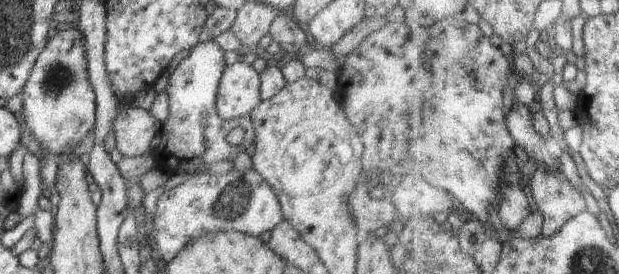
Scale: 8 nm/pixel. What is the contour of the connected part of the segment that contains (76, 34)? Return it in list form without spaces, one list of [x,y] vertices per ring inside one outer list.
[[[79,29],[60,30],[48,39],[44,50],[36,59],[28,82],[24,85],[22,100],[21,111],[26,128],[46,152],[60,157],[66,148],[78,147],[80,142],[90,134],[96,118],[96,95],[89,81],[85,44]]]

